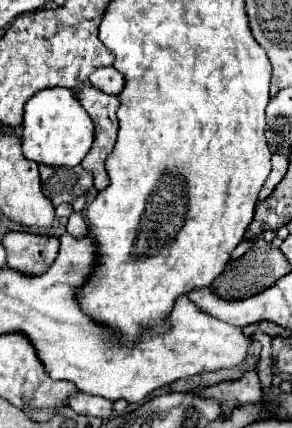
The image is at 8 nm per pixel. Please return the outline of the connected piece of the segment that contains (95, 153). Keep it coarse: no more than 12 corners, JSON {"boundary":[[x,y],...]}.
{"boundary":[[91,85],[79,101],[95,125],[95,143],[81,161],[95,189],[109,185],[105,159],[117,141],[117,95]]}

